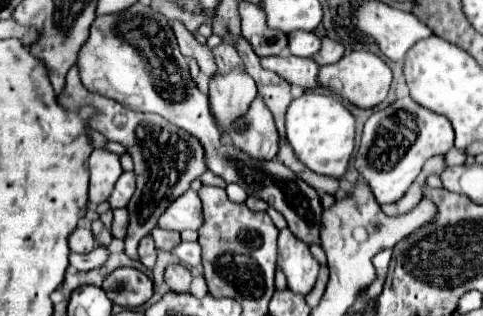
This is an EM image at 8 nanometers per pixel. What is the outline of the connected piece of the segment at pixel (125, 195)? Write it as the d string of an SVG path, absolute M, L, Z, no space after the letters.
M122 173L122 177L116 181L116 187L110 195L110 205L112 209L118 209L118 207L126 207L128 201L132 199L132 193L136 189L136 177L134 173Z

